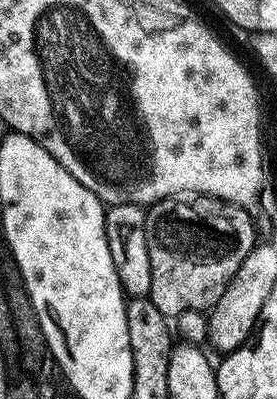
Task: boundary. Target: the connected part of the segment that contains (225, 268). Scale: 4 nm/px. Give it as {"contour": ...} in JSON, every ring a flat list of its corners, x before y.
{"contour":[[219,206,215,216,219,220,231,219,227,229,211,229,209,225,195,220,184,228,175,228,169,217,163,216,149,228,147,249,151,267,151,291,153,306,169,318,177,318,185,310,198,312,214,307,219,295,227,289,227,284,237,266,245,260,249,250,257,243,255,228,251,225,248,209,238,206]]}

